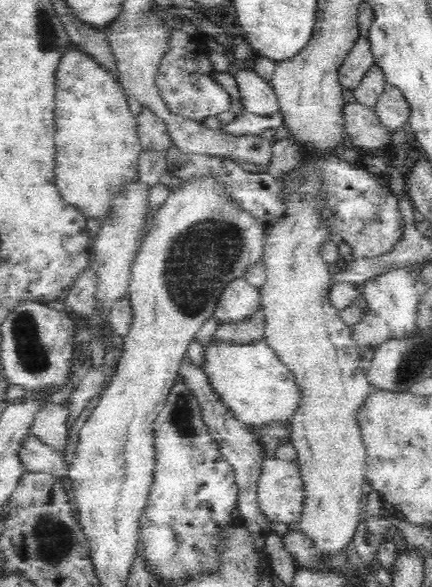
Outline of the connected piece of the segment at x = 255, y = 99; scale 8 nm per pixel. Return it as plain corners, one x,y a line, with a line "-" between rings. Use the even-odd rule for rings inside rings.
243,69
234,75
240,101
245,111
269,118
279,110
277,95
268,81
256,73
255,69

